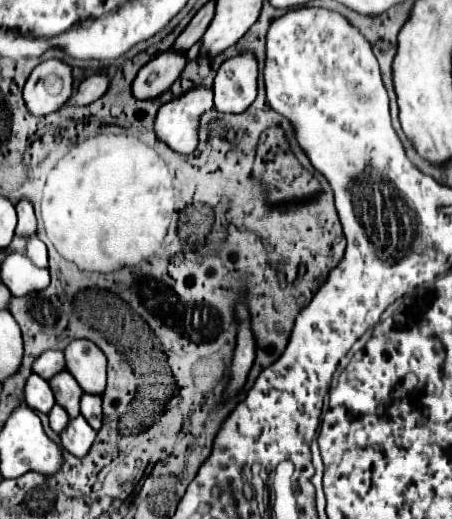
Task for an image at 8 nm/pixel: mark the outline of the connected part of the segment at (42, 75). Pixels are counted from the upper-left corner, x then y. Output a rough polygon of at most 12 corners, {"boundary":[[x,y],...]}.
{"boundary":[[59,59],[41,61],[23,99],[33,115],[65,105],[73,69]]}

